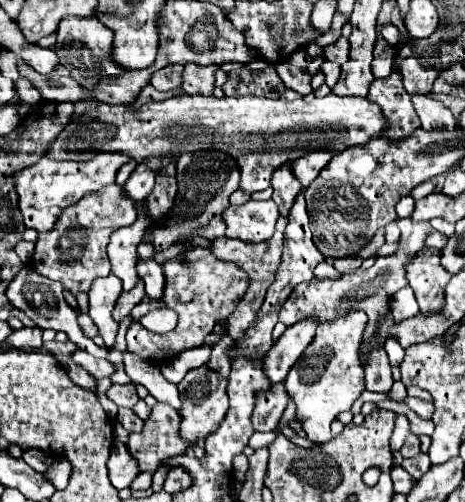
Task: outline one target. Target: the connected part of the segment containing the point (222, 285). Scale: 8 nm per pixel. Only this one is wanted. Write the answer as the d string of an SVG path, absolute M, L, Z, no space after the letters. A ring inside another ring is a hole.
M189 249L185 255L177 255L173 259L167 259L163 263L163 275L165 275L165 289L161 299L149 299L147 295L133 307L131 311L131 327L127 329L127 351L139 355L145 361L163 363L173 357L177 357L185 349L193 349L203 345L205 337L213 331L213 325L217 321L225 321L229 317L237 303L243 299L249 287L249 275L237 267L235 263L225 263L219 257L215 257L209 249ZM169 307L177 311L179 323L171 333L157 335L147 331L139 319L153 309Z

